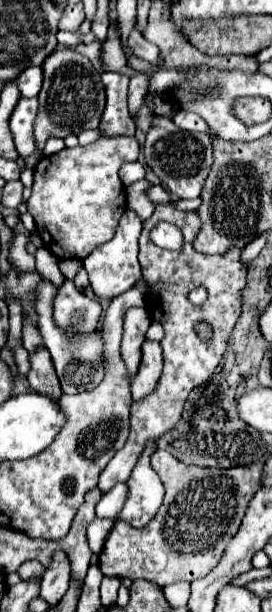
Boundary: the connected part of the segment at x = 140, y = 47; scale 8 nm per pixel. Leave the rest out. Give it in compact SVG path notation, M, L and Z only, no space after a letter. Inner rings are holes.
M136 28L130 32L130 48L132 48L134 56L138 56L138 58L150 62L152 66L160 66L160 64L164 64L164 58L160 56L158 46L152 44L152 42L148 42Z

